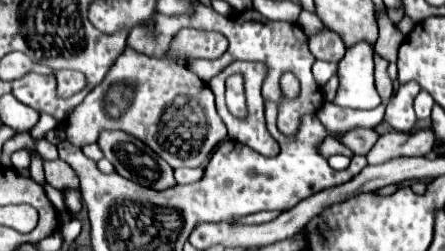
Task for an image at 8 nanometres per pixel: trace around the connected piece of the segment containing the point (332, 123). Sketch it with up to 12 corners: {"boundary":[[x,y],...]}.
{"boundary":[[323,103],[319,121],[329,133],[373,129],[383,121],[383,103],[371,111]]}

